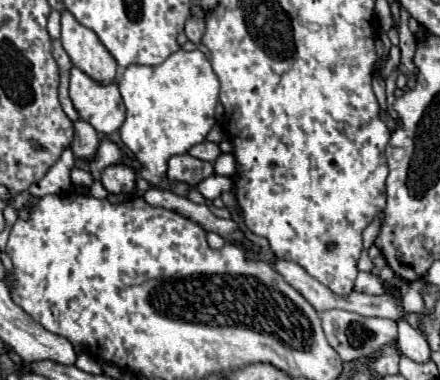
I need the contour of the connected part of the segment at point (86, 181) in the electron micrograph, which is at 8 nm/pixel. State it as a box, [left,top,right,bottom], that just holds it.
[72,166,92,186]

